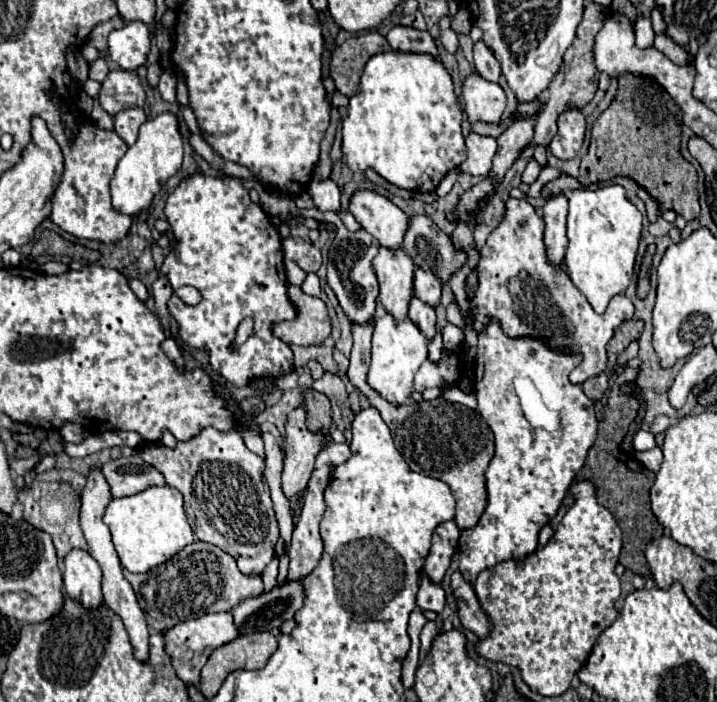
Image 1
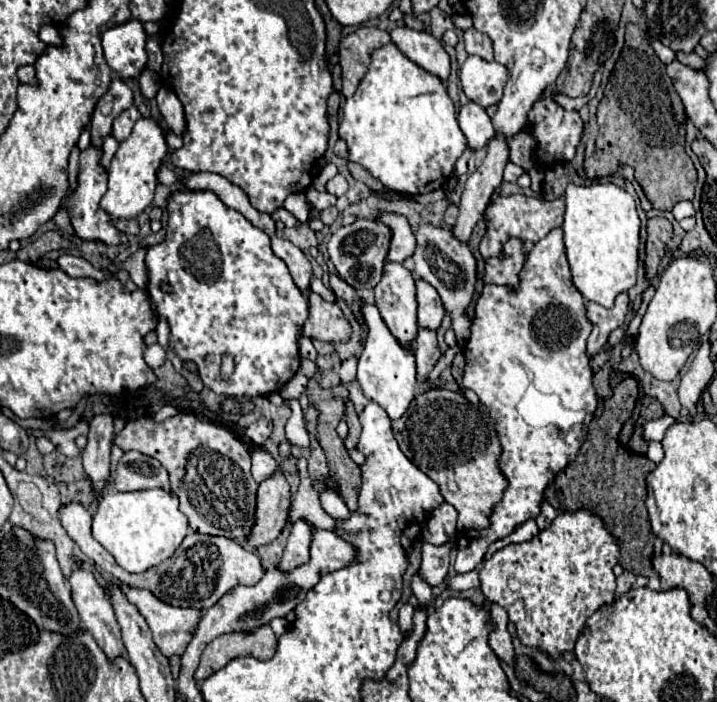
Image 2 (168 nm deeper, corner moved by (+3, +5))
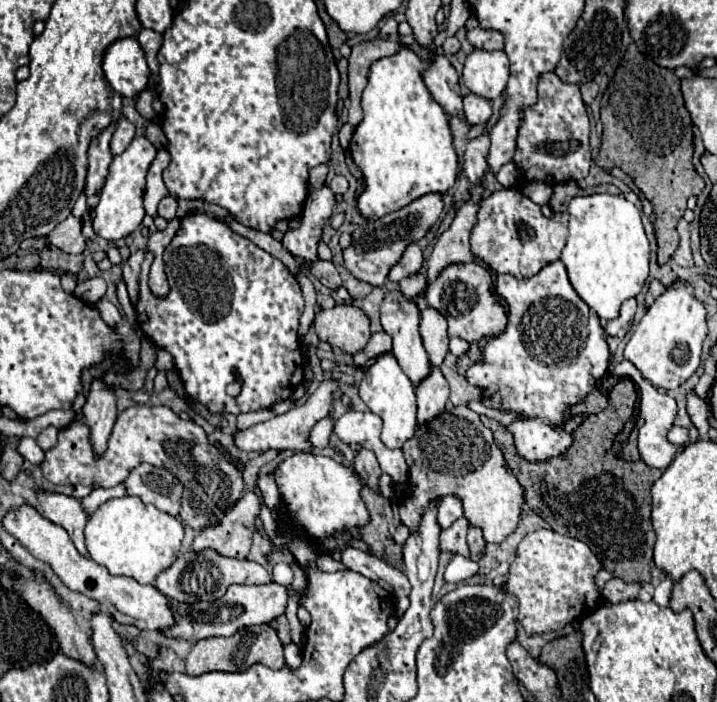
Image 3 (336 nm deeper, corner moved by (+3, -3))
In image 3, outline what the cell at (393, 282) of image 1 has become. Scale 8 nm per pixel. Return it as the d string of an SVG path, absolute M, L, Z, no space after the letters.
M391 286L391 292L385 296L385 302L381 304L381 324L383 324L383 330L393 336L393 350L391 352L397 358L401 370L409 376L413 386L421 384L421 380L425 380L425 376L429 376L431 362L429 362L429 356L421 344L417 306L411 300L407 300L405 296L401 296L397 288Z

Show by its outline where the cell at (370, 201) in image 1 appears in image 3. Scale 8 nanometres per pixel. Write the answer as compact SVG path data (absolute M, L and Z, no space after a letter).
M411 244L405 250L405 254L401 256L401 260L391 268L389 280L397 284L399 280L403 280L407 276L415 276L421 266L423 266L423 252L421 252L421 248L417 244Z

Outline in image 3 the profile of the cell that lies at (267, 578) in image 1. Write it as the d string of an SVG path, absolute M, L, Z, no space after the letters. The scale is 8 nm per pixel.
M243 494L229 512L221 518L221 524L203 528L193 544L193 552L201 552L205 548L211 548L219 552L221 556L243 560L249 554L251 538L255 532L253 518L259 516L259 498L255 494Z

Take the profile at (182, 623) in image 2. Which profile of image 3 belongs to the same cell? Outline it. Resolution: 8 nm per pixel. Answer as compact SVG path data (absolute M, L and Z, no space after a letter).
M23 504L21 508L7 512L3 516L3 528L11 536L15 536L37 560L49 564L69 590L95 598L103 608L109 610L109 614L119 624L133 624L137 628L147 628L147 630L163 630L165 626L171 626L175 622L173 612L167 608L165 596L161 596L161 592L157 592L153 584L143 586L129 576L113 576L105 566L93 562L87 556L81 556L75 544L71 542L69 534L65 532L65 528L43 518L35 506Z

